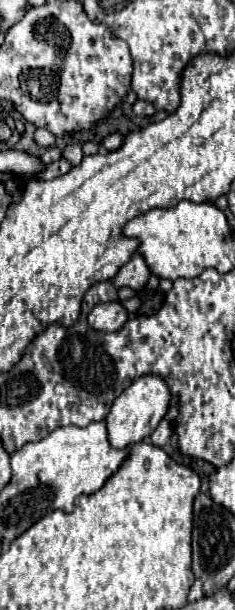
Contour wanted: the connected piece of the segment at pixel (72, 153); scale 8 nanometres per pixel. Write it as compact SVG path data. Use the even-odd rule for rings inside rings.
M72 143L72 145L66 145L64 149L62 149L62 157L70 163L70 165L78 165L80 161L82 161L82 157L84 157L84 153L82 153L82 149L80 149L80 145L76 145L76 143Z

